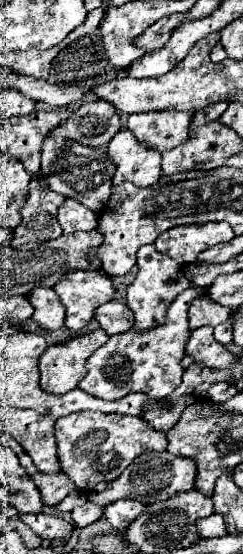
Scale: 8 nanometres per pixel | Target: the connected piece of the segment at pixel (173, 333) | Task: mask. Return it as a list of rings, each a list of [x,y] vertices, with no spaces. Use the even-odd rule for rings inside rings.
[[[191,286],[183,290],[175,298],[175,304],[171,304],[171,308],[167,310],[167,322],[161,328],[153,328],[151,332],[139,332],[131,328],[123,334],[111,336],[109,342],[87,360],[87,376],[81,380],[79,388],[101,400],[119,400],[133,392],[143,392],[155,400],[171,394],[181,384],[181,376],[185,372],[181,366],[181,358],[191,336],[187,310],[193,298],[201,292],[207,292],[207,288]]]

